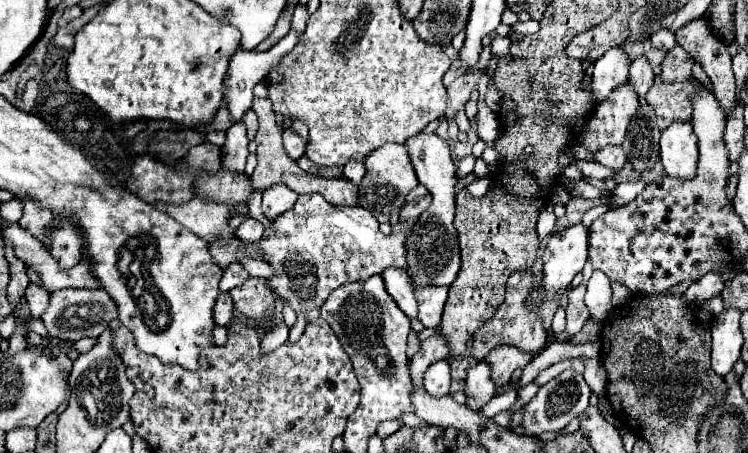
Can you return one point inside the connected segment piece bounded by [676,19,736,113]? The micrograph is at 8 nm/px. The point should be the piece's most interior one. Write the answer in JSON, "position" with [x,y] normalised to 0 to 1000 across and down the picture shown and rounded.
{"position":[951,117]}

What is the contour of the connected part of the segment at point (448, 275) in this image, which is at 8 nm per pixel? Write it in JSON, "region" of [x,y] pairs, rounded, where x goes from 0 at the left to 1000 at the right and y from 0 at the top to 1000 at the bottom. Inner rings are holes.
{"region":[[[559,294],[543,311],[545,338],[553,360],[559,400],[578,426],[575,457],[551,497],[548,523],[543,532],[545,589],[553,629],[602,629],[615,594],[615,550],[612,514],[604,497],[607,488],[607,430],[610,430],[610,369],[602,347],[599,316],[583,294]]]}

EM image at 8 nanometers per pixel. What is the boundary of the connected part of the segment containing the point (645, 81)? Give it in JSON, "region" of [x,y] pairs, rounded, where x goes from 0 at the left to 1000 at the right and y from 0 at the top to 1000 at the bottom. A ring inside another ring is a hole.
{"region":[[[858,121],[858,126],[853,126],[845,143],[842,143],[842,179],[845,179],[845,188],[848,188],[848,196],[853,201],[853,210],[856,214],[861,214],[864,210],[864,201],[872,192],[872,183],[874,183],[874,157],[872,157],[872,143],[869,143],[869,135],[864,130],[864,121]]]}

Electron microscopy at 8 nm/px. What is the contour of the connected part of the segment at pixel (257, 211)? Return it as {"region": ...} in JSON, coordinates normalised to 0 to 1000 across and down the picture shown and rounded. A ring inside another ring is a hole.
{"region":[[[342,419],[340,430],[337,430],[337,439],[334,439],[334,448],[332,448],[333,472],[342,486],[348,488],[354,506],[360,506],[362,501],[362,492],[352,477],[349,466],[349,450],[350,422]]]}

